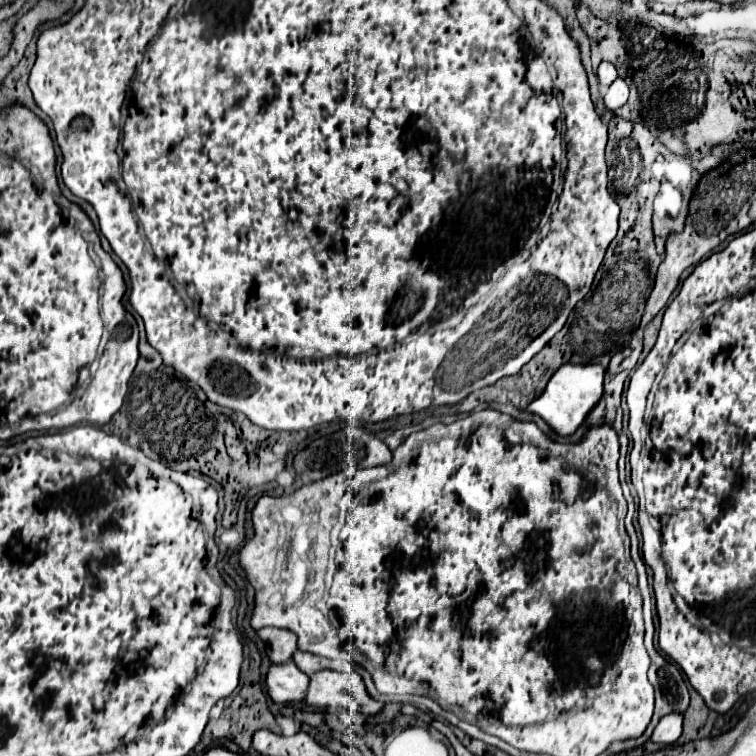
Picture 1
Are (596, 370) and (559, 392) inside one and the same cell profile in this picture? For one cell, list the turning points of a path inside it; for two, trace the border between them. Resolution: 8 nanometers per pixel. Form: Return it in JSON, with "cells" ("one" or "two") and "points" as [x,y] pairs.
{"cells":"one","points":[[577,383]]}

